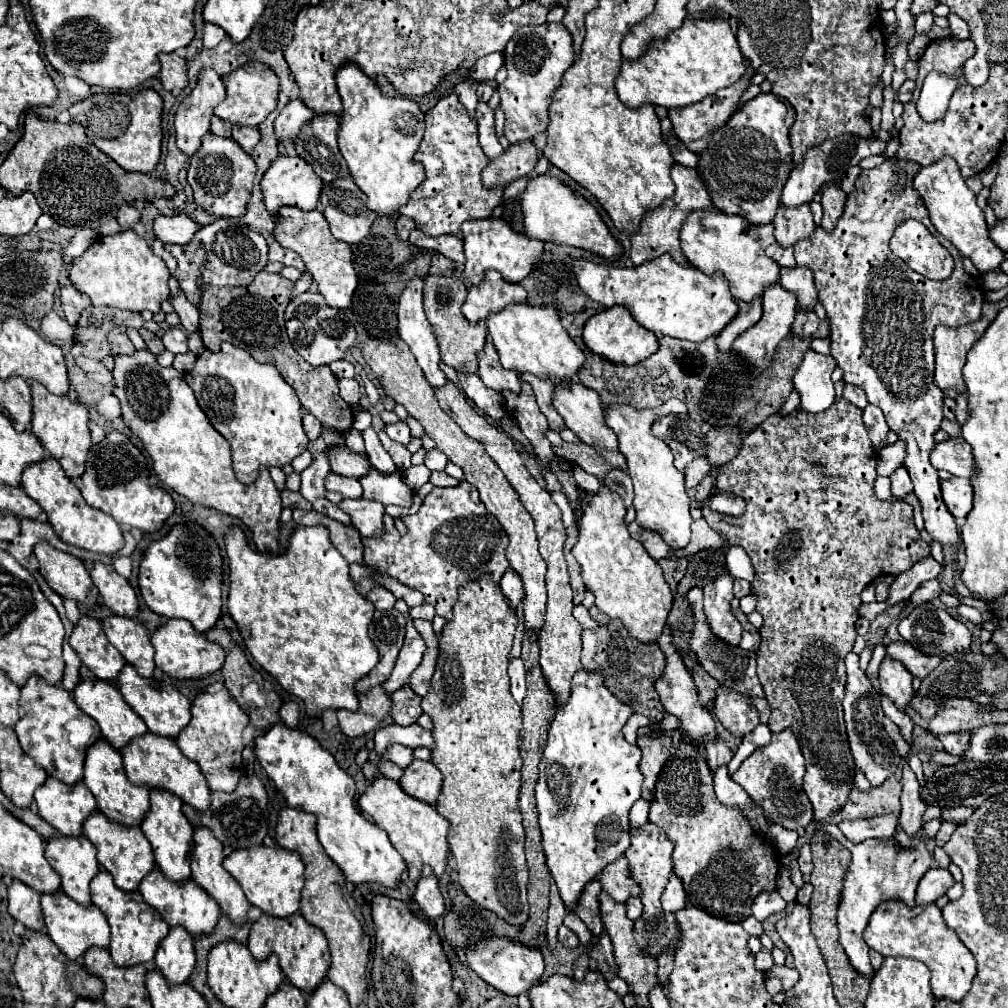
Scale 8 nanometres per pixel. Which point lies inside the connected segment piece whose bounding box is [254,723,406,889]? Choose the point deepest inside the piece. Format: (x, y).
(308, 776)

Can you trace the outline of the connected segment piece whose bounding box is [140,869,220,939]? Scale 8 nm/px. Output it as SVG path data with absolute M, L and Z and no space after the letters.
M154 869L150 875L146 875L144 883L140 883L140 893L144 897L144 903L150 909L154 909L170 927L182 925L194 939L210 935L220 919L220 907L216 907L216 903L212 903L212 899L208 899L204 891L196 887L196 883L192 881L186 881L182 885L172 883L164 879L164 873L160 869Z

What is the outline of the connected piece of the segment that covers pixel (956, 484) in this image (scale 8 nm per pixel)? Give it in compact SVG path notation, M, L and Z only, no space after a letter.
M950 477L948 481L940 483L940 491L942 491L942 499L944 499L944 505L948 507L948 511L956 519L964 519L968 515L968 511L972 509L972 497L974 497L970 479Z

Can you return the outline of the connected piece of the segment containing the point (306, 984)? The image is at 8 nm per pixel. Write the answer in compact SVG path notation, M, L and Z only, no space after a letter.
M262 915L256 923L252 923L250 929L250 939L248 939L248 949L254 955L254 959L262 961L268 955L278 955L280 967L286 975L286 979L298 987L302 993L310 995L324 979L326 971L330 967L330 951L328 943L324 939L324 933L318 927L312 927L302 915L290 915L286 919Z

